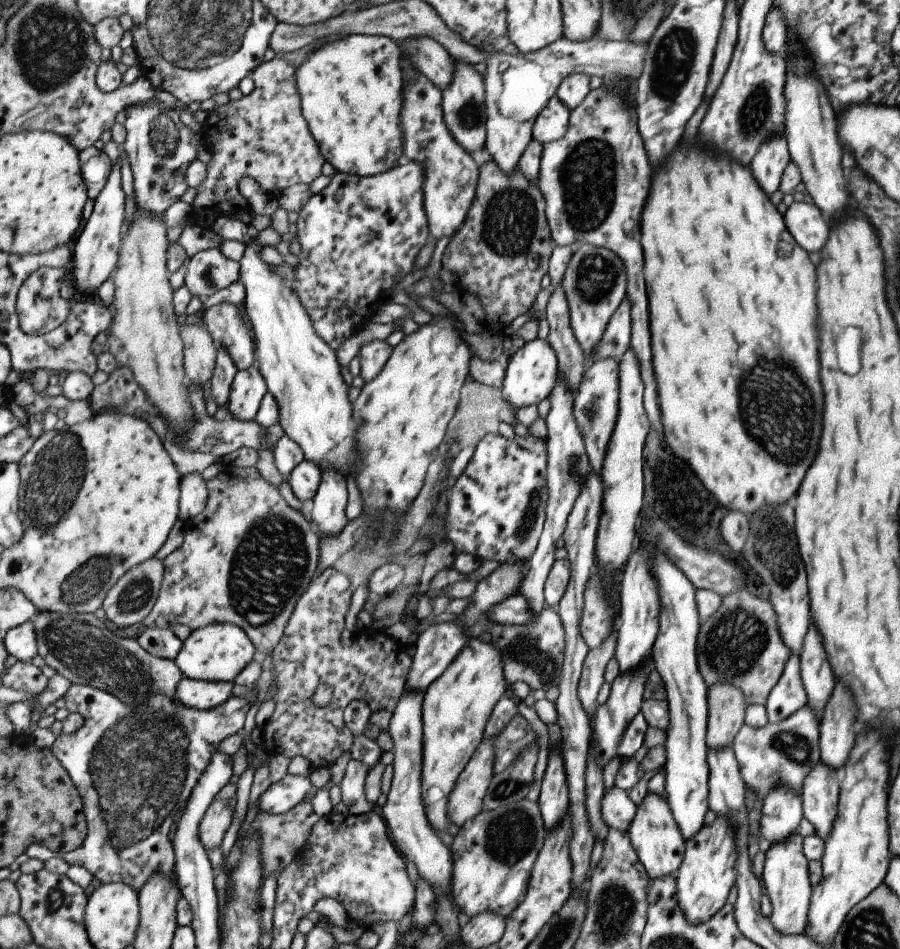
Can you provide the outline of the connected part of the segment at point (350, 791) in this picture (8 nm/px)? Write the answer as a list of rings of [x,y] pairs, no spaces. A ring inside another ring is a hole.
[[[350,759],[339,782],[340,802],[347,807],[350,815],[360,815],[371,811],[372,804],[364,797],[364,780],[369,768],[362,762]]]

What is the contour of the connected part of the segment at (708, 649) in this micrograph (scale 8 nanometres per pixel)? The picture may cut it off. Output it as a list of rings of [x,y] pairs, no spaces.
[[[745,589],[721,598],[719,608],[699,625],[697,668],[707,688],[715,683],[729,683],[742,692],[747,706],[764,705],[791,653],[777,630],[775,611],[768,599],[753,596]]]

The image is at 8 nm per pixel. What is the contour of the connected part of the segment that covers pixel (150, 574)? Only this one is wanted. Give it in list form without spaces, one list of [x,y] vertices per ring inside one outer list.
[[[154,557],[143,561],[137,566],[131,567],[117,579],[117,582],[107,591],[102,602],[103,612],[109,622],[113,622],[121,628],[143,623],[144,618],[149,614],[151,607],[156,601],[160,580],[162,579],[162,562]]]

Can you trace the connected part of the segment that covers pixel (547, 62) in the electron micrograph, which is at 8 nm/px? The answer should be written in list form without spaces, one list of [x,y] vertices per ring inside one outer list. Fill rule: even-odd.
[[[595,35],[586,41],[575,42],[561,36],[538,51],[515,56],[502,55],[496,46],[484,45],[481,50],[488,54],[488,59],[484,61],[486,70],[482,74],[486,112],[484,148],[499,170],[511,173],[532,139],[535,117],[545,108],[563,78],[571,73],[583,73],[588,77],[592,74],[599,76],[603,80],[609,77],[635,80],[644,63],[646,43],[601,40]]]

